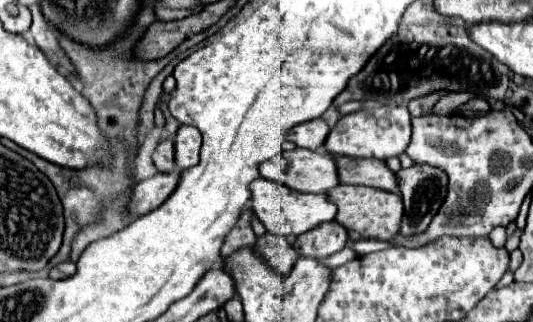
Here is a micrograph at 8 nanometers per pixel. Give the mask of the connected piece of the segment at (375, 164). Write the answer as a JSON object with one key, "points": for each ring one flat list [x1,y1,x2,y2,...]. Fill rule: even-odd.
{"points":[[336,157,336,163,340,169,342,183,368,185,384,191,398,191,396,175,390,171,384,160]]}

